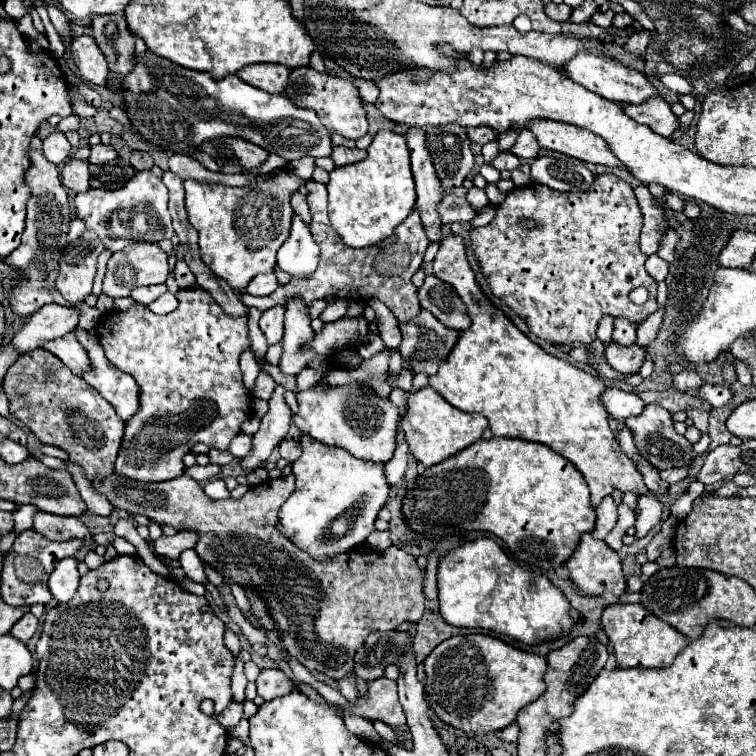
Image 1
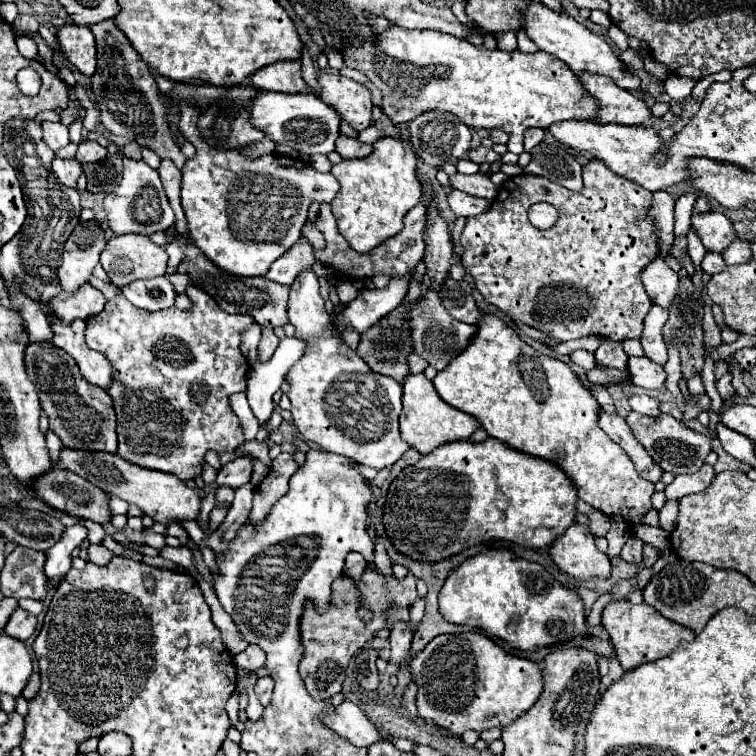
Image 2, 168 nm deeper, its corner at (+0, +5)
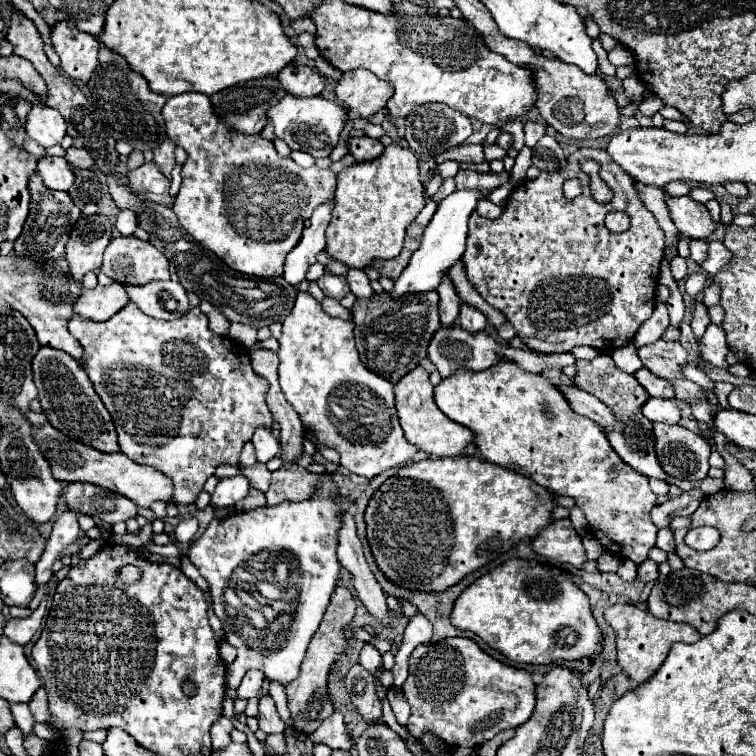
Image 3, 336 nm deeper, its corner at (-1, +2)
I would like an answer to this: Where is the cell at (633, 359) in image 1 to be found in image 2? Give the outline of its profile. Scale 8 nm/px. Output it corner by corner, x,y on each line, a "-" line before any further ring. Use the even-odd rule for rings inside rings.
629,357
629,375
631,383
643,389
663,389
667,379
665,369
647,357

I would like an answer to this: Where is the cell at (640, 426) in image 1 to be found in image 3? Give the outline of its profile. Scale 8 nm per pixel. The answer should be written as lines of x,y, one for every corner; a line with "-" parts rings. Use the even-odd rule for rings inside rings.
654,422
654,450
660,466
672,478
702,480
708,476
710,444
700,434
674,424

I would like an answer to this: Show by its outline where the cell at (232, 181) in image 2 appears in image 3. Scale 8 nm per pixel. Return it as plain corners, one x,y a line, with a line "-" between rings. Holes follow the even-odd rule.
188,92
172,96
168,98
162,116
166,120
168,138
188,152
188,160
182,166
182,186
172,206
184,230
236,272
258,278
282,276
284,258
298,244
304,220
312,216
320,202
328,202
328,198
336,196
336,174
316,166
300,168
294,160
278,156
274,144
260,134
228,134
228,126
214,116
206,94

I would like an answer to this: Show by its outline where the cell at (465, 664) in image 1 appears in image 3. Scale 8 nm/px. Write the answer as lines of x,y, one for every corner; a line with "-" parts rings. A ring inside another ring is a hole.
444,638
436,644
420,644
410,656
410,674
402,692
412,706
410,734
420,738
424,732
430,732
450,746
476,748
498,732
524,724
536,706
532,674
492,658
470,638

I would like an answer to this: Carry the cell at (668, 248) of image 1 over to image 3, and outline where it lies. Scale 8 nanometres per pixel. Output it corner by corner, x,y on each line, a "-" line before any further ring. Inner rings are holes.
676,256
676,258
670,262
670,268
672,268
674,280
684,280
684,278
686,278
686,258

